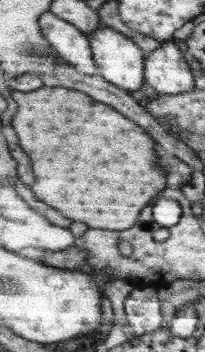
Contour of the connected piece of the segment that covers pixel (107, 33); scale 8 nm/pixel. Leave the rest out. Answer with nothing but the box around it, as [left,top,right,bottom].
[88,25,146,93]

